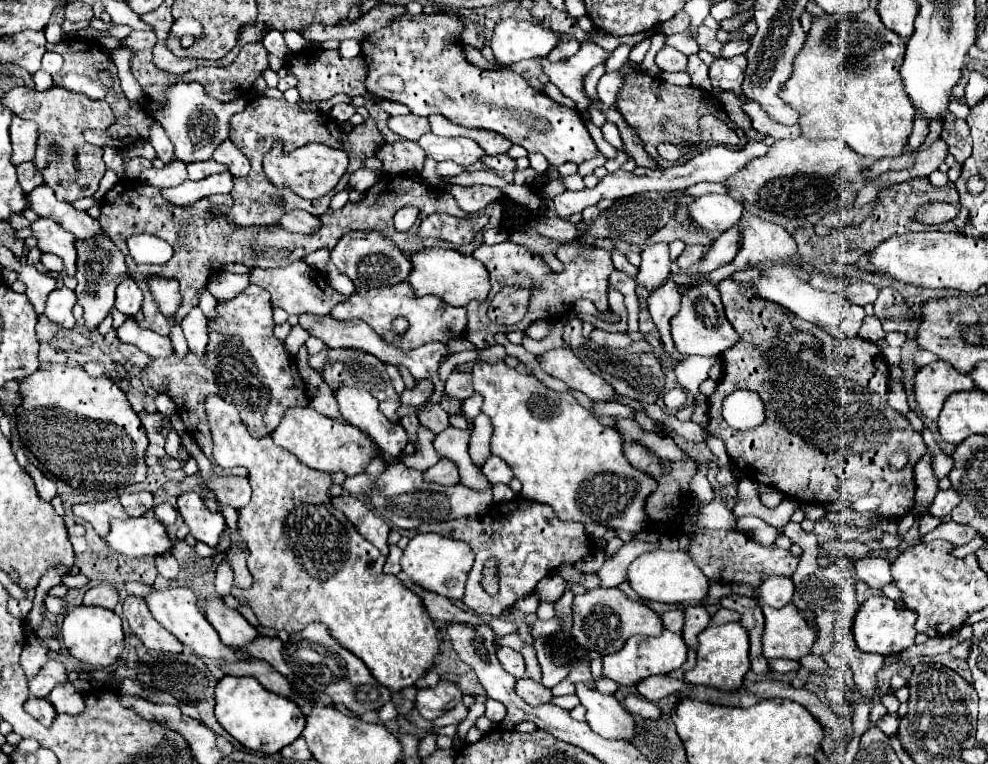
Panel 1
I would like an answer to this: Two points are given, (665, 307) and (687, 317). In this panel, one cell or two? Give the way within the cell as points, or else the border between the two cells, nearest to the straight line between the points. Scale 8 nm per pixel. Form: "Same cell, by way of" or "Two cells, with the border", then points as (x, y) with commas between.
Two cells, with the border (683, 288), (679, 312), (676, 312), (676, 315), (672, 316), (672, 319), (670, 320), (670, 332), (675, 349), (684, 358)

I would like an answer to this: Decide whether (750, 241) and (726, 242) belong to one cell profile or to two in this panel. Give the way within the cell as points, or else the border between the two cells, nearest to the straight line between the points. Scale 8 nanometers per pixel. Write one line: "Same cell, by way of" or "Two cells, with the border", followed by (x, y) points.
Two cells, with the border (697, 272), (701, 275), (709, 274), (719, 267), (734, 261), (739, 250), (740, 239), (739, 232), (736, 232), (734, 228)

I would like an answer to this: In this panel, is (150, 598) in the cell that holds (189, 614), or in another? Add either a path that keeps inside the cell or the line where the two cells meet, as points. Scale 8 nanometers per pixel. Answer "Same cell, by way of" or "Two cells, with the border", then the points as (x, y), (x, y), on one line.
Same cell, by way of (170, 603)

